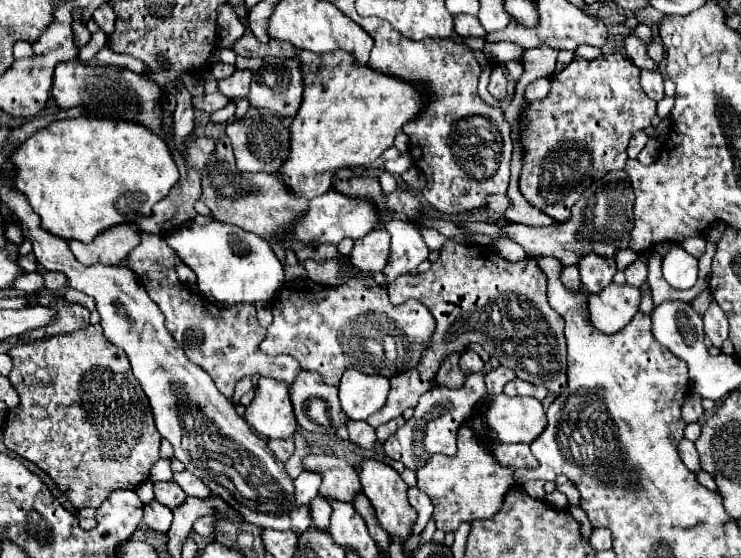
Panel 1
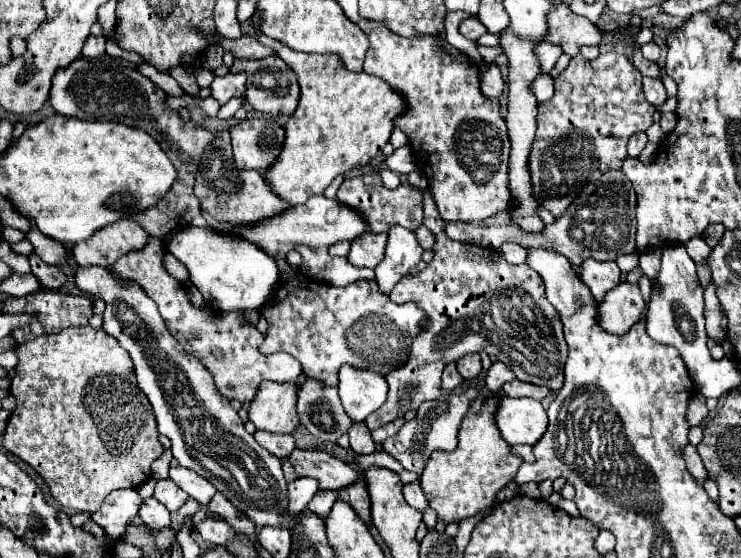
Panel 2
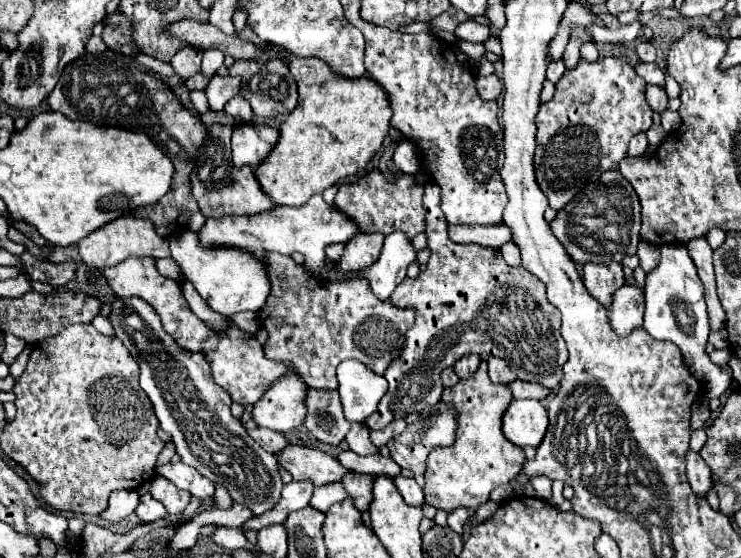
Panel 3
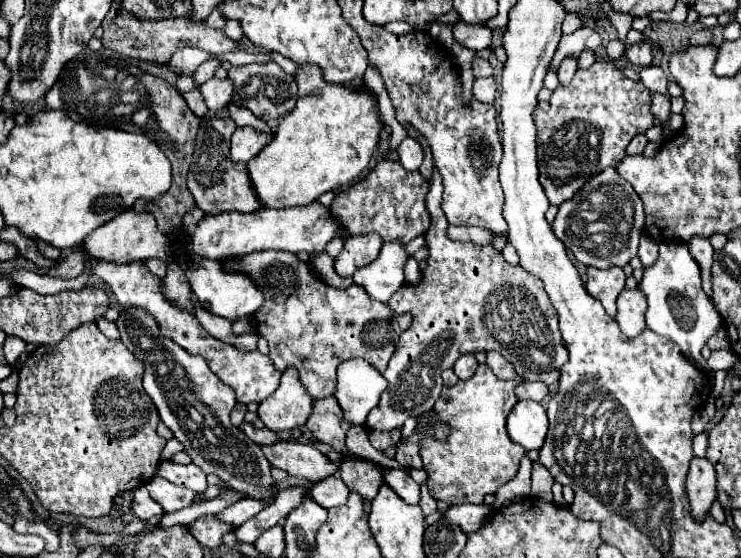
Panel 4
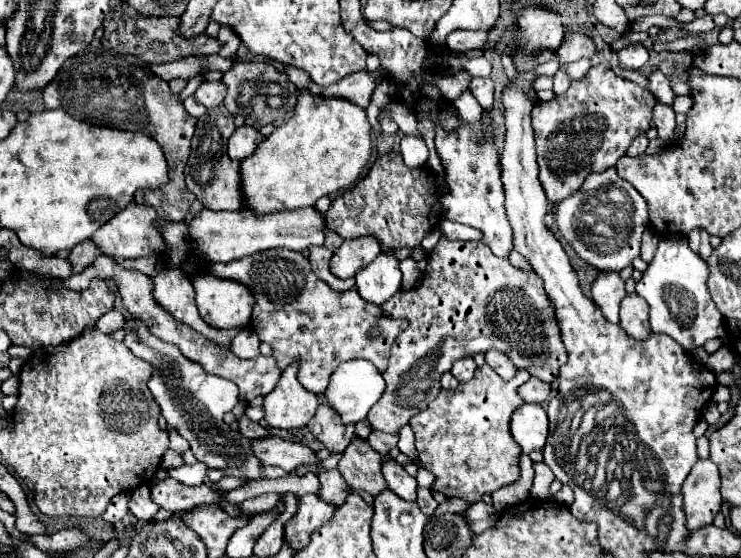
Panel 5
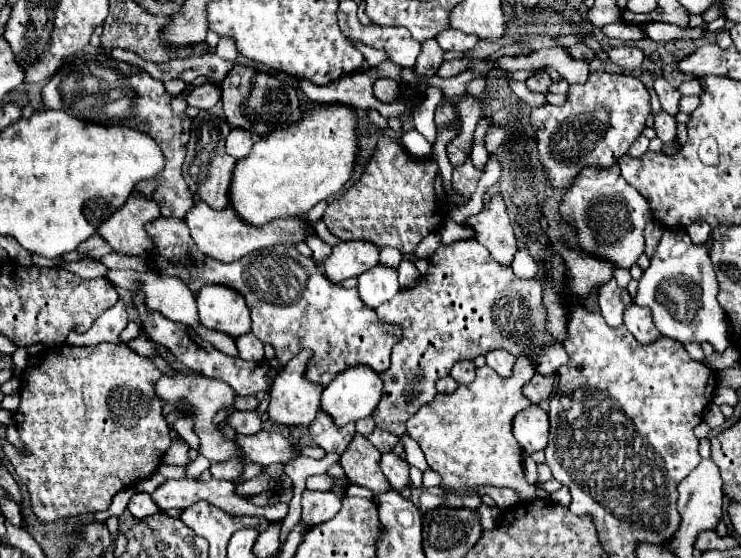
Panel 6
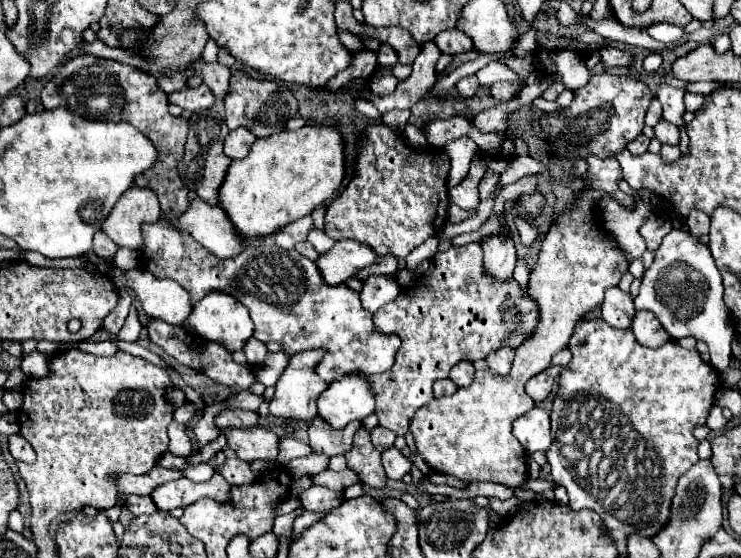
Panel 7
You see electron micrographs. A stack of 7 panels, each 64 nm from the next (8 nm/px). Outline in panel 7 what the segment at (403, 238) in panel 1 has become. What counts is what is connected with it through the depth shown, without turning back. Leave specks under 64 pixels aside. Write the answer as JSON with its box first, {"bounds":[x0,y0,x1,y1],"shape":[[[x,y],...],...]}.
{"bounds":[360,276,400,314],"shape":[[[368,276],[364,280],[364,290],[360,292],[362,308],[374,314],[378,308],[388,304],[398,294],[400,288],[392,276]]]}

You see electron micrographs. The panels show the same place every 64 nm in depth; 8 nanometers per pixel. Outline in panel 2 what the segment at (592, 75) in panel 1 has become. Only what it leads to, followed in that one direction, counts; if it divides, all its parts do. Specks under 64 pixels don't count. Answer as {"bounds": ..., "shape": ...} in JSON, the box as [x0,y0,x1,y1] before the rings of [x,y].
{"bounds":[530,52,656,216],"shape":[[[618,52],[600,54],[596,60],[586,60],[578,54],[554,82],[556,92],[552,100],[538,106],[538,130],[530,154],[530,174],[534,192],[540,198],[540,206],[550,210],[554,216],[560,216],[578,196],[582,186],[598,180],[608,170],[622,168],[622,162],[628,156],[628,138],[652,126],[652,114],[656,108],[644,98],[640,72],[626,56]]]}

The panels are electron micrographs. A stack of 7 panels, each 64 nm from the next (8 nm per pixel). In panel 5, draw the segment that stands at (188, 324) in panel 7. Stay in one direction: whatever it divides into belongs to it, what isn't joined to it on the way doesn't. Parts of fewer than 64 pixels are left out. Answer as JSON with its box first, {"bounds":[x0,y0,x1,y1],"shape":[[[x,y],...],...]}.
{"bounds":[192,274,254,328],"shape":[[[194,274],[192,286],[196,290],[196,304],[202,320],[212,328],[246,328],[254,308],[250,290],[234,280],[222,280],[212,274]]]}

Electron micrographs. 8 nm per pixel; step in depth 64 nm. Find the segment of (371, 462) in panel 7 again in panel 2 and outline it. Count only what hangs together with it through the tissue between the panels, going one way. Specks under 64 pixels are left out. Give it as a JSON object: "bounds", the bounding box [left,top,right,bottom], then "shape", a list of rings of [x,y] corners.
{"bounds":[346,480,370,522],"shape":[[[358,480],[356,484],[352,484],[352,488],[348,488],[346,494],[348,494],[348,502],[356,510],[356,514],[364,522],[370,522],[370,496],[366,490],[366,482]]]}

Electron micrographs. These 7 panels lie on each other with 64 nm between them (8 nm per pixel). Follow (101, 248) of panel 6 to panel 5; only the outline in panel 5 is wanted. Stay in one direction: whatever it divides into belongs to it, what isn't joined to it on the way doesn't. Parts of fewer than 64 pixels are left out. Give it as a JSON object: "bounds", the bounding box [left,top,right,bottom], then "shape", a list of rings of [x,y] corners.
{"bounds":[70,240,102,272],"shape":[[[84,240],[80,242],[72,252],[70,252],[70,264],[74,266],[74,272],[82,272],[88,264],[94,262],[96,256],[100,256],[102,252],[96,250],[96,244],[92,244],[92,240]]]}

